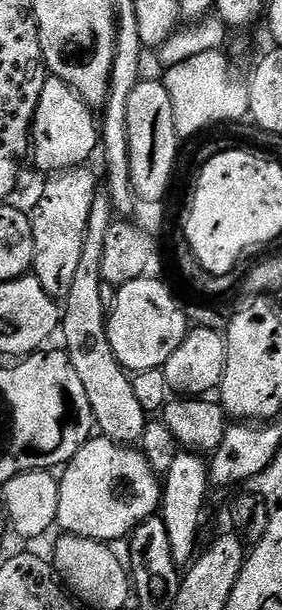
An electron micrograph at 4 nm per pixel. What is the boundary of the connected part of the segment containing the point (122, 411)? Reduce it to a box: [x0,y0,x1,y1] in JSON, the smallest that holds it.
[61,192,149,444]

